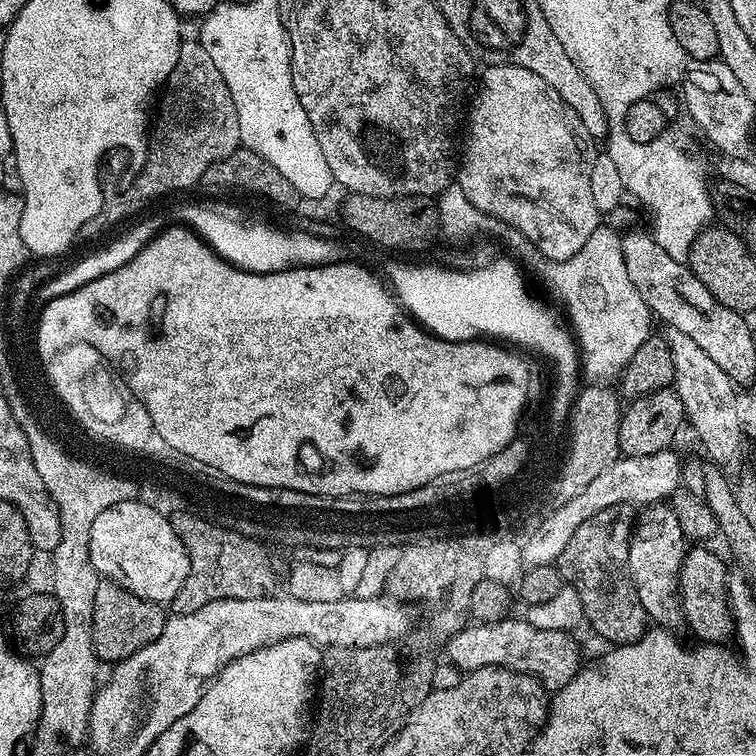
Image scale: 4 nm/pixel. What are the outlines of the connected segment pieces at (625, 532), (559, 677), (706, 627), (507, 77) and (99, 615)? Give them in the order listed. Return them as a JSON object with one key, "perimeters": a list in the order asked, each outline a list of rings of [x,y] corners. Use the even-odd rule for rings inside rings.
{"perimeters":[[[[633,505],[610,506],[599,512],[594,518],[582,522],[582,526],[578,526],[578,530],[574,530],[574,538],[570,538],[570,542],[566,542],[566,550],[562,550],[558,561],[563,579],[571,582],[580,592],[587,627],[592,627],[602,639],[609,640],[609,645],[612,646],[633,644],[635,640],[642,638],[650,628],[649,618],[644,613],[642,602],[638,602],[638,594],[634,590],[632,580],[627,573],[633,527]]],[[[505,618],[493,624],[472,622],[456,635],[447,637],[447,663],[457,666],[465,673],[473,672],[479,668],[513,668],[516,672],[529,672],[548,690],[559,690],[562,686],[566,686],[566,682],[570,682],[576,677],[582,667],[582,661],[580,661],[580,648],[576,645],[575,635],[572,632],[538,630],[534,626],[530,626],[527,619],[512,619]]],[[[692,546],[684,553],[684,564],[680,567],[680,598],[684,610],[684,624],[694,635],[700,636],[704,642],[724,642],[727,636],[731,637],[734,632],[734,621],[730,611],[730,601],[728,599],[728,578],[729,569],[724,569],[724,564],[720,561],[720,556],[708,546]]],[[[496,62],[487,65],[488,68],[483,72],[481,78],[479,75],[478,90],[472,102],[470,102],[466,119],[471,126],[476,128],[476,146],[466,147],[466,156],[460,160],[459,176],[456,183],[462,186],[462,192],[466,194],[470,202],[480,210],[496,212],[496,215],[504,216],[505,220],[511,220],[519,229],[523,239],[533,244],[535,251],[539,255],[544,256],[547,260],[565,260],[574,254],[578,254],[578,250],[588,247],[588,239],[594,235],[601,227],[602,213],[595,205],[593,194],[591,194],[591,168],[594,167],[594,159],[600,155],[597,141],[594,140],[589,130],[582,123],[582,118],[575,114],[570,106],[563,102],[559,97],[558,92],[552,86],[547,85],[538,74],[532,70],[526,70],[525,67],[520,67],[517,64],[506,64]]],[[[101,579],[96,585],[94,618],[91,619],[91,641],[97,659],[115,664],[136,653],[162,634],[167,617],[163,605],[140,599],[116,581]]]]}

